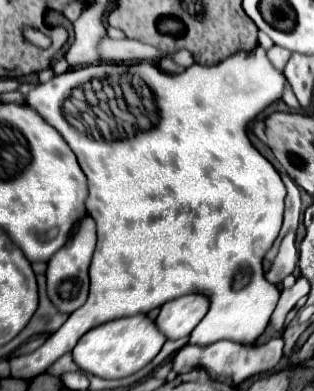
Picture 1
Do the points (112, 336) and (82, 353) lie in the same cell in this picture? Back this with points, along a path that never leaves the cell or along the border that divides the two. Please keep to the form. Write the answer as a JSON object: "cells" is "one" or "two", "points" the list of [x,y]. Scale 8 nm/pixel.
{"cells":"one","points":[[97,344]]}

